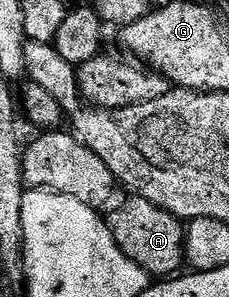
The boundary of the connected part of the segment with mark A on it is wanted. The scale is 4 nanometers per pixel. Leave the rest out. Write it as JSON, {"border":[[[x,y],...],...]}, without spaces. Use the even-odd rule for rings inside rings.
{"border":[[[138,197],[126,204],[127,211],[115,209],[110,212],[109,226],[121,253],[132,259],[141,270],[151,277],[171,277],[185,263],[183,254],[184,224],[175,215]]]}

